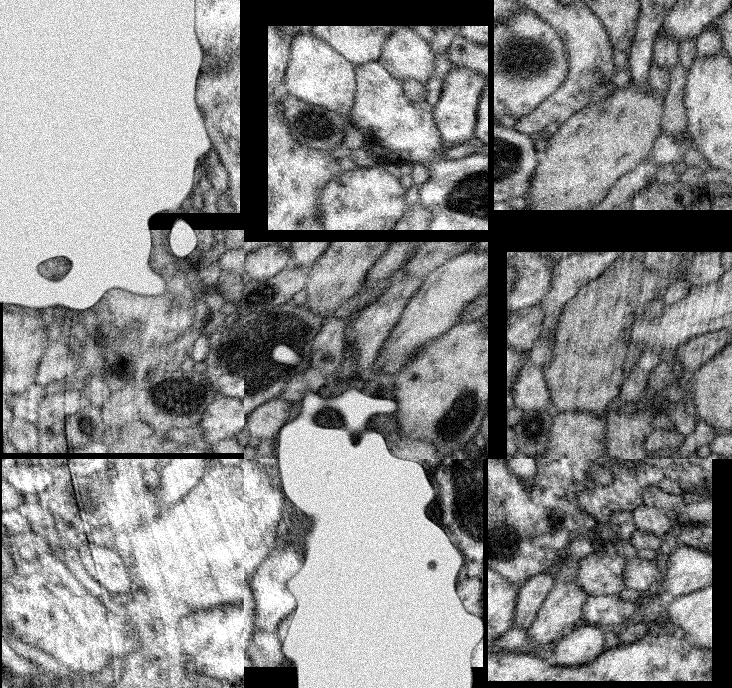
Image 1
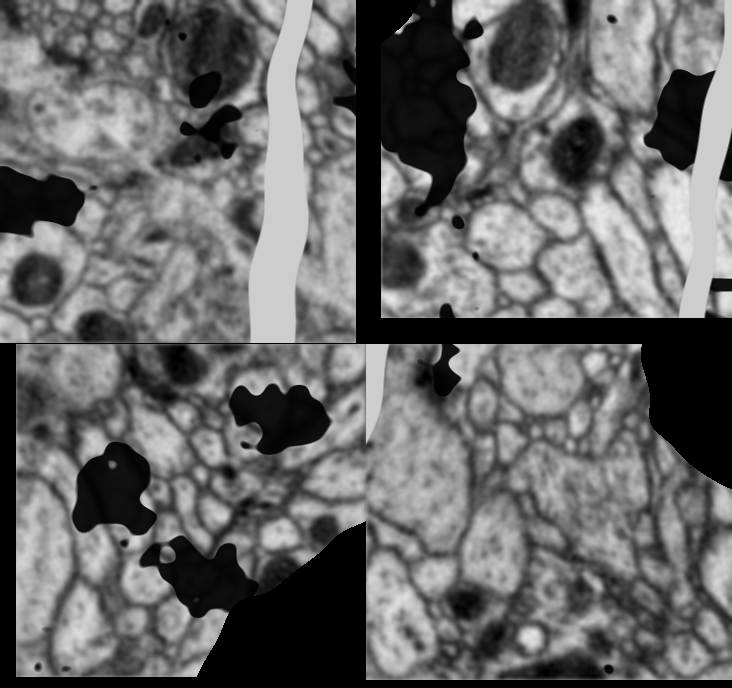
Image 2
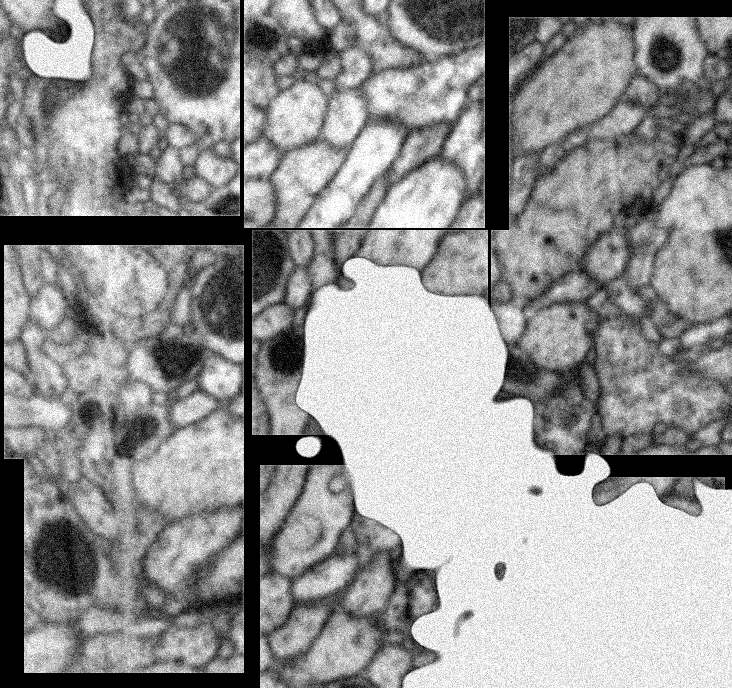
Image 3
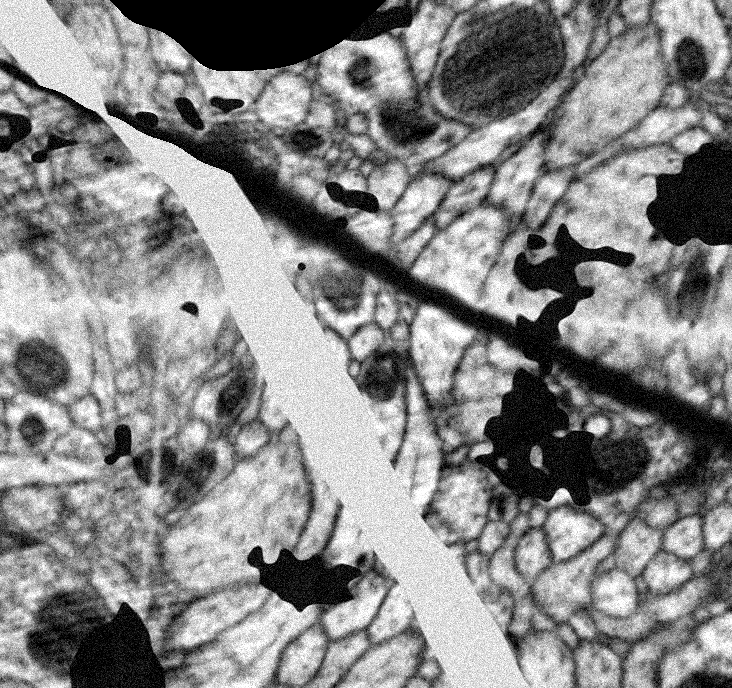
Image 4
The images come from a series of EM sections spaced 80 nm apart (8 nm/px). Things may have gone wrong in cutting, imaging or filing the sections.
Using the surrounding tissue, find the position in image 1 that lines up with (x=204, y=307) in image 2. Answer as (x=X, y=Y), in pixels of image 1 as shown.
(x=72, y=491)

